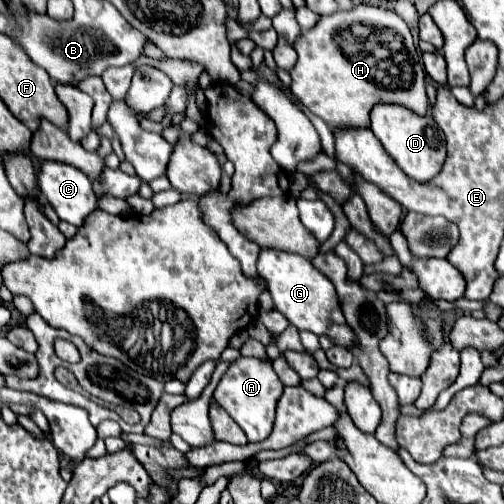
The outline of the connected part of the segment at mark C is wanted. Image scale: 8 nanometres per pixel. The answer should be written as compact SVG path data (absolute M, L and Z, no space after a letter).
M38 161L36 175L38 175L40 193L48 199L48 203L54 207L54 211L58 213L58 217L62 221L80 227L84 217L96 209L96 197L92 191L92 181L88 179L86 173L82 173L74 165L60 163L60 161Z

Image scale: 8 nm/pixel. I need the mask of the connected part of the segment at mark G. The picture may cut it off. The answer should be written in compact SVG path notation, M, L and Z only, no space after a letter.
M264 247L260 249L258 255L258 275L266 281L276 311L280 311L294 327L298 327L300 331L302 329L312 331L316 335L326 333L334 339L334 343L342 347L354 345L354 333L344 321L340 301L332 281L326 275L322 275L318 269L314 269L308 257Z

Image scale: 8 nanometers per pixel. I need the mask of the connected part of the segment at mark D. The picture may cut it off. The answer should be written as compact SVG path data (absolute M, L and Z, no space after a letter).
M374 105L370 113L370 129L408 177L426 183L440 173L446 159L446 141L442 129L430 115L420 117L400 105Z

